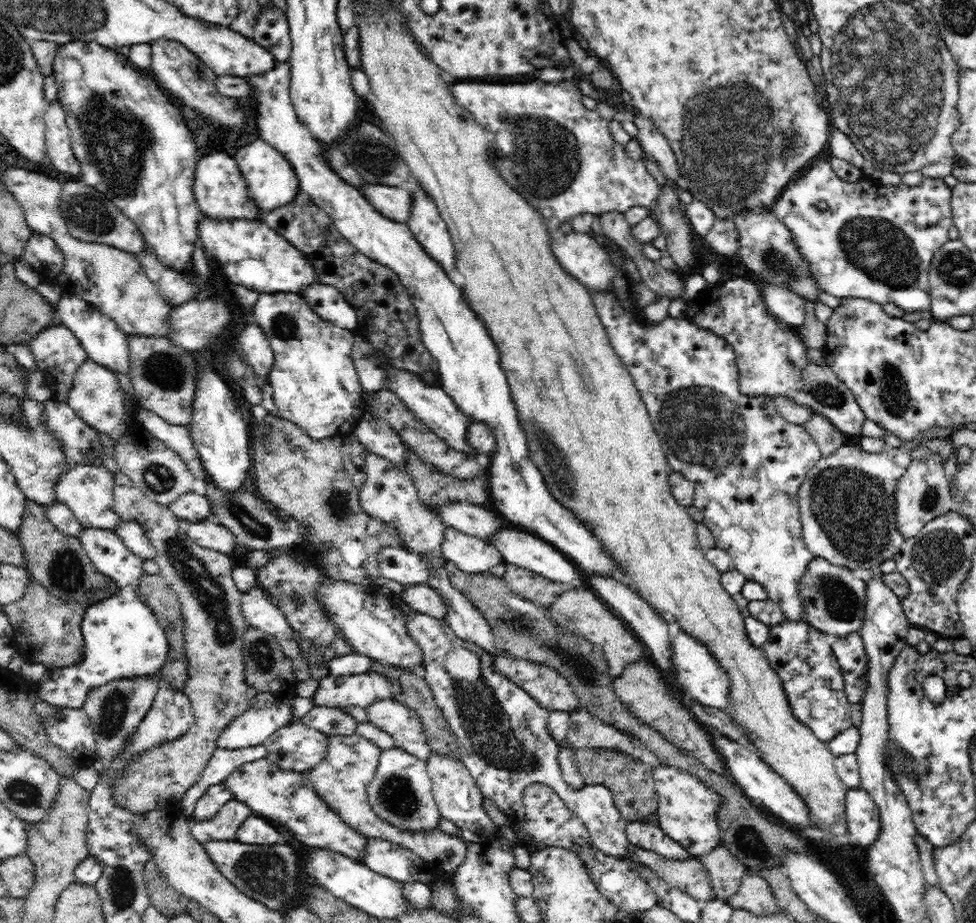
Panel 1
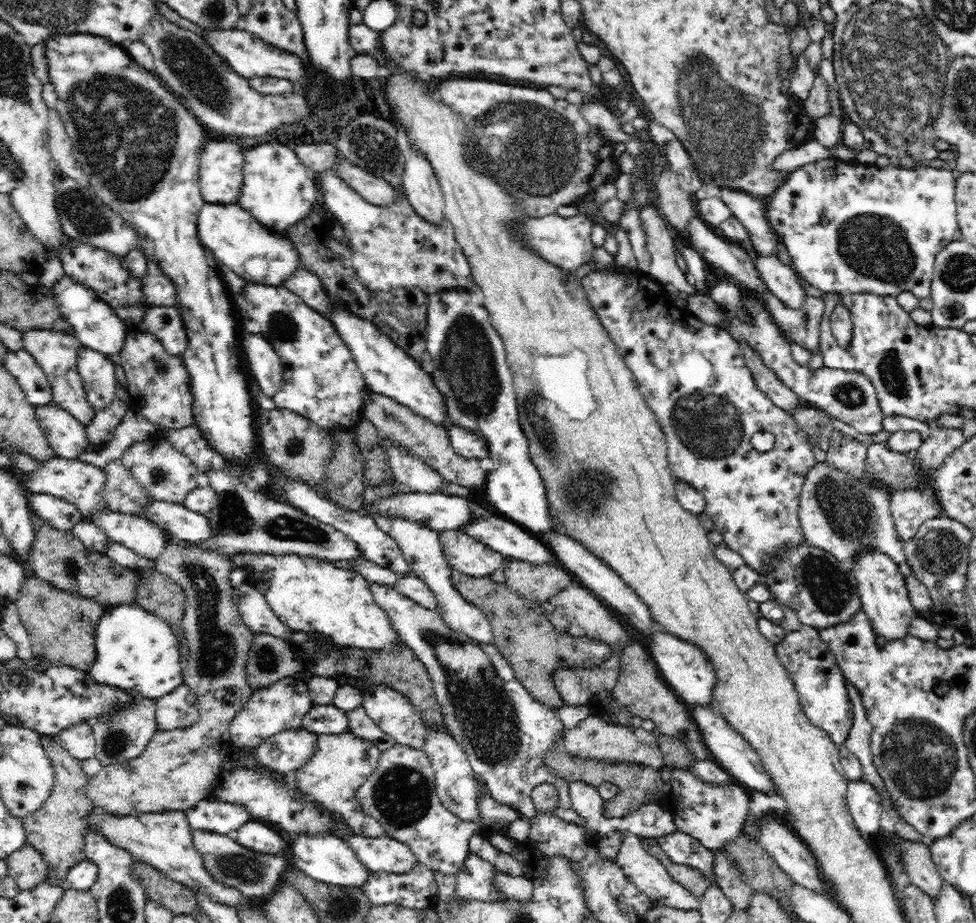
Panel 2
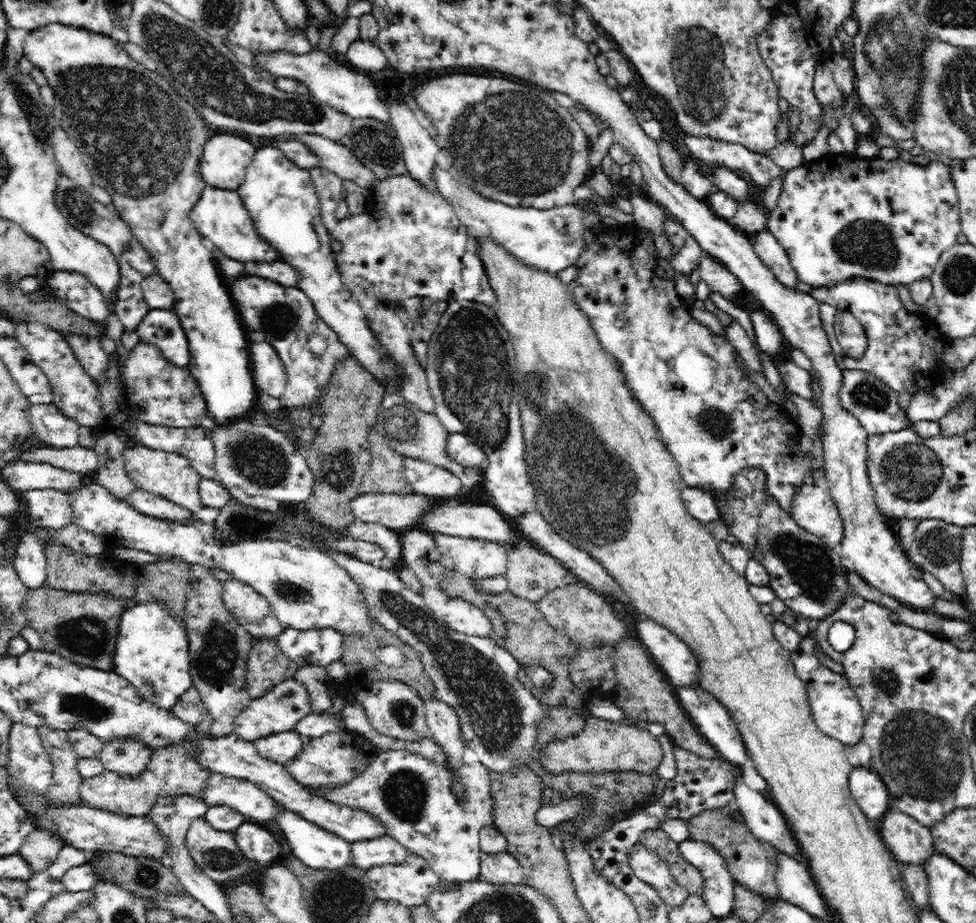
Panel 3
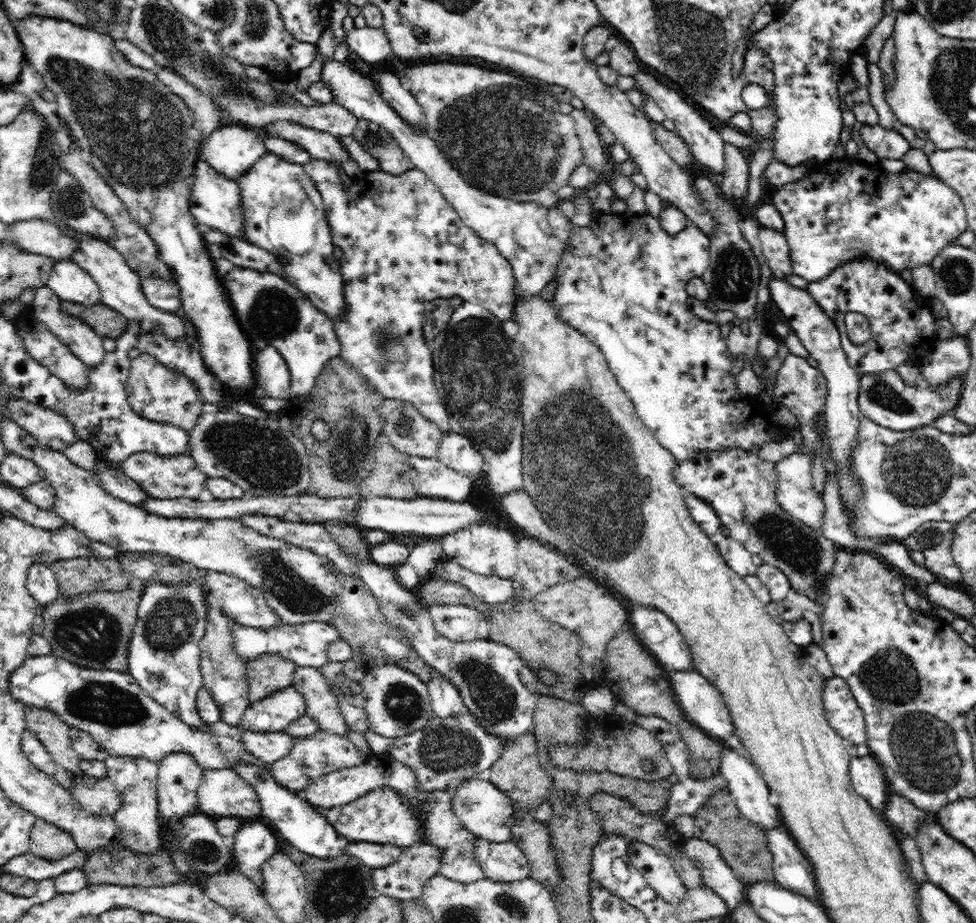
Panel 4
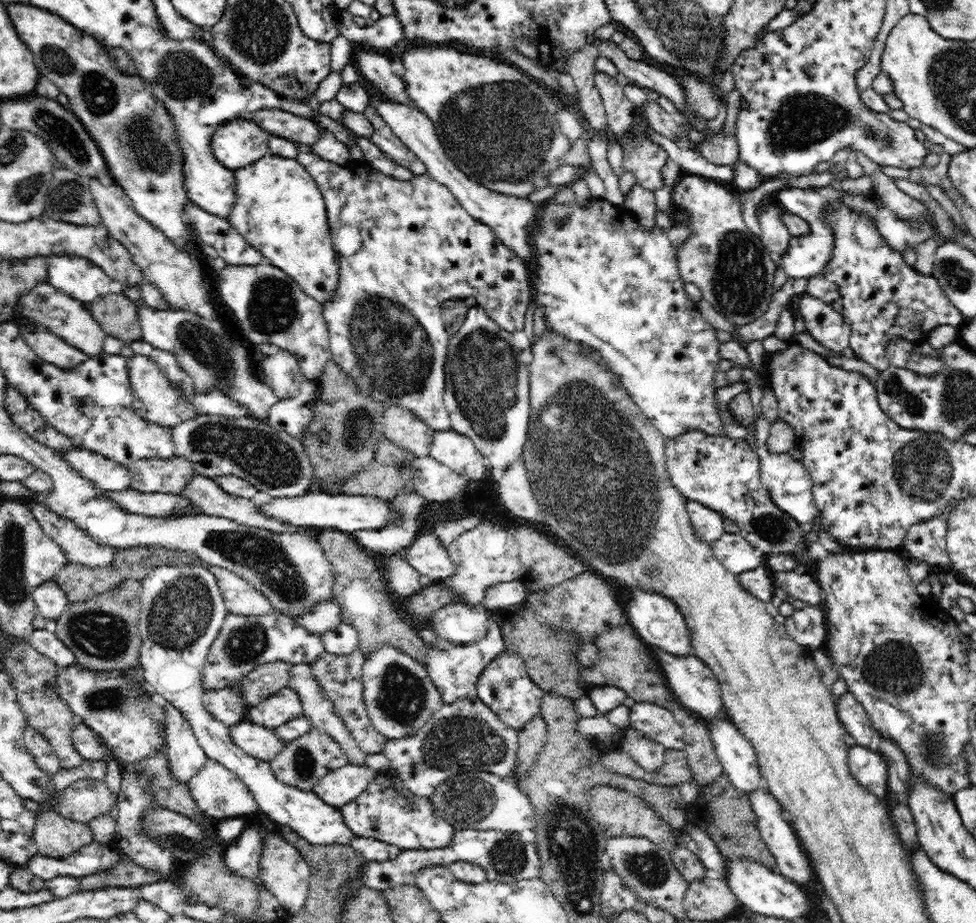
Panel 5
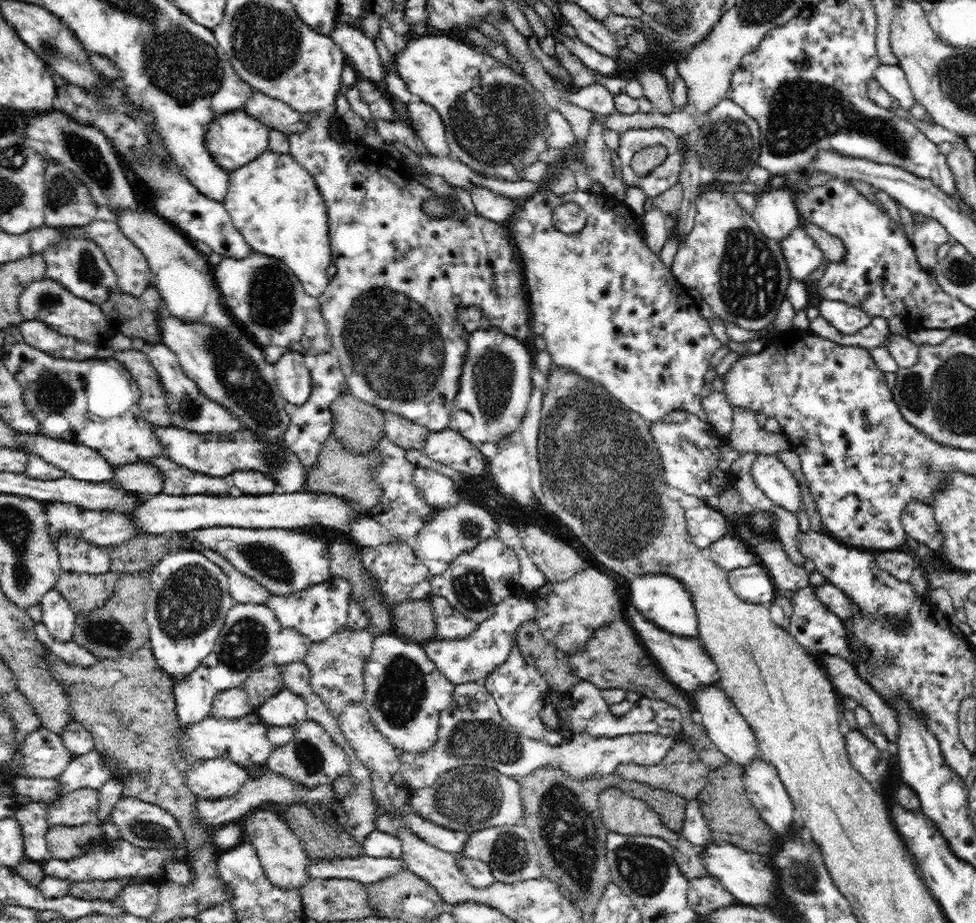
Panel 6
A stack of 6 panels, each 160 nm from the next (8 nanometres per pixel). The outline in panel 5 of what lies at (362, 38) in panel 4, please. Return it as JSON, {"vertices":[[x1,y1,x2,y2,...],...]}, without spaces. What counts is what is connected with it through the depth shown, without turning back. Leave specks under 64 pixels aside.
{"vertices":[[340,9,336,25,340,34,350,39,356,47,364,47,374,51,388,54,392,46,396,46,404,33,399,18,393,14,380,17,379,20,368,23,365,27,359,27,354,16,348,9]]}

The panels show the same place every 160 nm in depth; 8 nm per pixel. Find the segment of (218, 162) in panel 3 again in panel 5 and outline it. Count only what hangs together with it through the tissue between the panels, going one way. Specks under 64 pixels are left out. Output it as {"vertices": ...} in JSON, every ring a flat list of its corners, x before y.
{"vertices":[[240,118,223,124,213,133,211,148,222,166,236,171,270,154,270,138,259,124]]}

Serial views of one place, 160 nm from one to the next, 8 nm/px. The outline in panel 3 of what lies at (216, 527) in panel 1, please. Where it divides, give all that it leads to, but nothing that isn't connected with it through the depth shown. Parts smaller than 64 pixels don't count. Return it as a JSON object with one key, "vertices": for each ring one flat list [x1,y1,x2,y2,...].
{"vertices":[[138,488,128,494,124,500,130,503,132,508,147,513,148,516,166,517,170,521,190,521,196,518,195,512]]}

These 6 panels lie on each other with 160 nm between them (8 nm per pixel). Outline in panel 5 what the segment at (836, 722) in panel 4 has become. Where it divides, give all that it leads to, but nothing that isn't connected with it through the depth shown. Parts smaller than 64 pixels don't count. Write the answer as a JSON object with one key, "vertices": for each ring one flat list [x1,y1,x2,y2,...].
{"vertices":[[849,691,836,698,835,707,845,731,852,735,852,738,856,738,858,745,870,746,875,731,867,709]]}

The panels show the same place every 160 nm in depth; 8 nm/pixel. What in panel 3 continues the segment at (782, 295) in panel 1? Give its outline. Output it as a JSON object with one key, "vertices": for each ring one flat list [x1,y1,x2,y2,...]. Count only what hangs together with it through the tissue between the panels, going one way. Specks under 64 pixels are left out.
{"vertices":[[768,230,758,231,750,234,753,247,756,254,761,258,764,264,771,268,784,285,790,285,791,288,797,288,797,272,791,265,786,249,778,242,778,239]]}

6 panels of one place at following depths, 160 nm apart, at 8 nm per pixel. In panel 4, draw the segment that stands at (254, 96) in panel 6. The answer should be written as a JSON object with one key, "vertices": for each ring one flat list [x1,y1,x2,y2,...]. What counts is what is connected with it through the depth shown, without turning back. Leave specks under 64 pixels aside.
{"vertices":[[277,119,269,123,267,129,271,135,299,145,311,154,312,159,339,162,343,166,352,159,340,140,298,121]]}

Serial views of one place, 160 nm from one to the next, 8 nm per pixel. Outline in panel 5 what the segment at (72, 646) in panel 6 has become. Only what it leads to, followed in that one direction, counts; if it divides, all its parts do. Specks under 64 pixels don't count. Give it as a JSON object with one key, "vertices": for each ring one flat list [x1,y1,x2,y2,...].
{"vertices":[[35,629,28,640,40,653,53,660,58,669,77,664,75,653,66,648,52,629]]}

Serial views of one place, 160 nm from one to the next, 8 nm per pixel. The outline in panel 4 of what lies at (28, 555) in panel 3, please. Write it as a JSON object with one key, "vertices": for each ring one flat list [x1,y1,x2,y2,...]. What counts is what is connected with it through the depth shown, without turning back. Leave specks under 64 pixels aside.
{"vertices":[[35,565,31,568,27,580,29,594,38,601,40,608,60,598,55,573,46,565]]}

